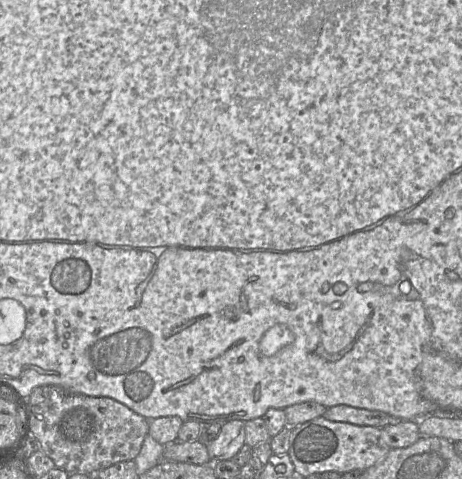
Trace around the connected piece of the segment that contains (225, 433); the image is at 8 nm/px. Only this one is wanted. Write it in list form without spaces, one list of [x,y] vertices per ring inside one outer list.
[[[231,420],[222,424],[218,437],[207,446],[210,463],[231,460],[244,444],[244,421]]]

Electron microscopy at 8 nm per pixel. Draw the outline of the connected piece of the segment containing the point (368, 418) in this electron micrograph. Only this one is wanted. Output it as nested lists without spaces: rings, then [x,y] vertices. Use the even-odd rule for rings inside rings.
[[[337,405],[327,408],[322,416],[331,421],[378,428],[397,424],[401,421],[407,421],[391,416],[385,412],[356,408],[348,405]]]

